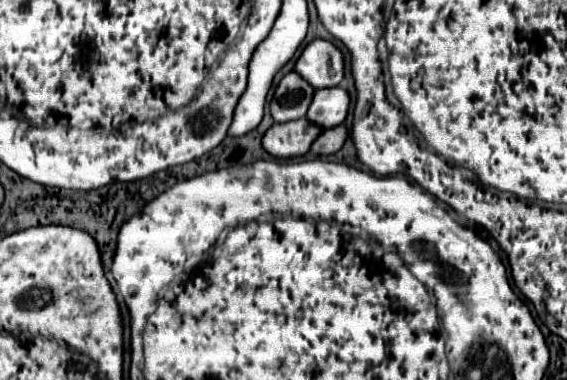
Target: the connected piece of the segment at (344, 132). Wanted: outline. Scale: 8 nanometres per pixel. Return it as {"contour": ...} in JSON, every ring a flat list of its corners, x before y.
{"contour":[[338,125,338,127,332,127,332,129,324,129,322,135,314,141,310,153,312,155,330,155,330,153,336,153,342,149,344,141,348,139,348,129,346,125]]}

